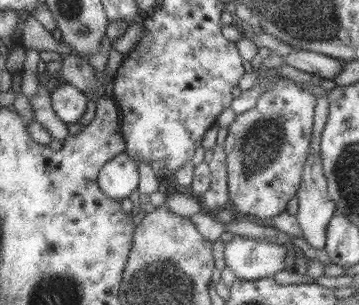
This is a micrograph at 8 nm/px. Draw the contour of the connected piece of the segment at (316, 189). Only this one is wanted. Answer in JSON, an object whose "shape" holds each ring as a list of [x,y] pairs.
{"shape":[[[307,153],[300,181],[296,192],[298,212],[295,219],[306,244],[322,250],[325,247],[326,229],[336,207],[328,197],[320,153]]]}

